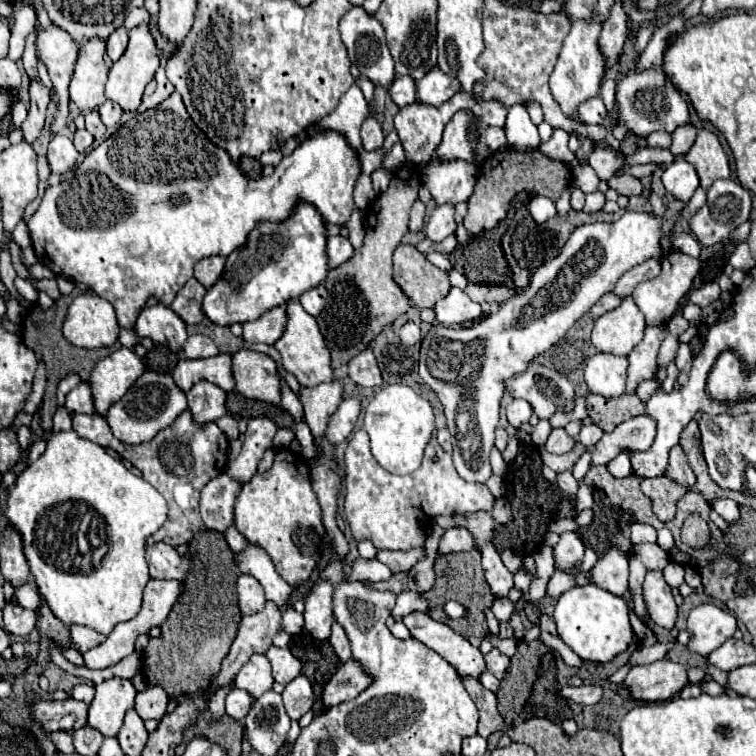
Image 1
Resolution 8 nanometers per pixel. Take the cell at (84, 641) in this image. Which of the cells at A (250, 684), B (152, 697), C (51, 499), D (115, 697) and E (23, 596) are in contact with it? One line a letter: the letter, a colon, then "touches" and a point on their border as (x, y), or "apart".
A: apart
B: apart
C: touches (88, 626)
D: apart
E: apart

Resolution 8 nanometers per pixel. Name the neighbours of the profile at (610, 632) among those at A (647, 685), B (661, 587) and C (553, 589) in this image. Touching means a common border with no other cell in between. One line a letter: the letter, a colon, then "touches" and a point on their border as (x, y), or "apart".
A: apart
B: apart
C: touches (572, 587)

